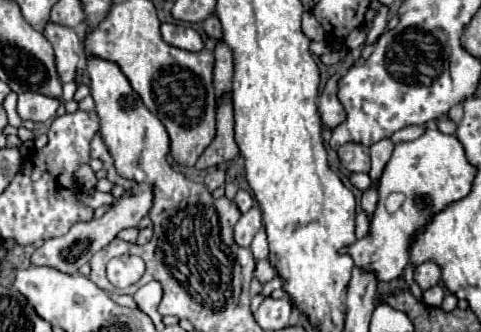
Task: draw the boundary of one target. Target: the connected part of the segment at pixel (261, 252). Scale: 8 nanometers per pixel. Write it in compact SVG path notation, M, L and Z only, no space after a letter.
M258 231L258 235L254 237L252 245L250 245L252 253L254 253L254 259L266 259L268 257L268 241L266 241L266 231Z

